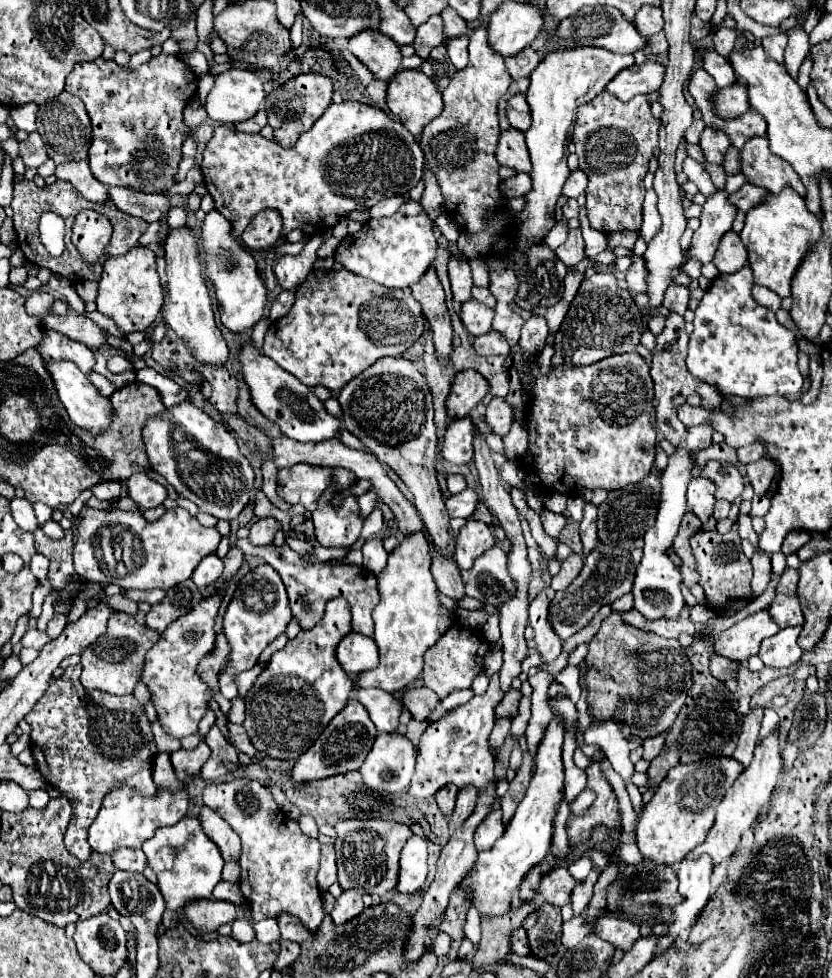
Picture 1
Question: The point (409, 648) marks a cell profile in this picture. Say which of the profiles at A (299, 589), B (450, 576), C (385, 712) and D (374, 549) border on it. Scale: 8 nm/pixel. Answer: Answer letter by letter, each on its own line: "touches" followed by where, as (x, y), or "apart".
A: touches (375, 605)
B: touches (431, 571)
C: touches (375, 687)
D: touches (384, 566)

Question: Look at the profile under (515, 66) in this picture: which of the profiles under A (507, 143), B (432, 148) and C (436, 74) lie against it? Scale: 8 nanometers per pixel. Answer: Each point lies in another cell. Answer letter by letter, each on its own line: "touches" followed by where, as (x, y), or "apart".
A: apart
B: touches (507, 69)
C: apart

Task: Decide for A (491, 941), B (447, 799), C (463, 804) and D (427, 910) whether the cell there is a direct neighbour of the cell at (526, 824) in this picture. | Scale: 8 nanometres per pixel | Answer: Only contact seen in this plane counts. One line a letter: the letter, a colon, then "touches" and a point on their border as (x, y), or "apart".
A: touches (502, 914)
B: apart
C: apart
D: touches (474, 865)

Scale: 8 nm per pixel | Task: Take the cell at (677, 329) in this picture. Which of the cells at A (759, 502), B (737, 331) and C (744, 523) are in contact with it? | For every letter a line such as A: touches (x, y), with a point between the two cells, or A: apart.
A: apart
B: touches (697, 377)
C: apart

